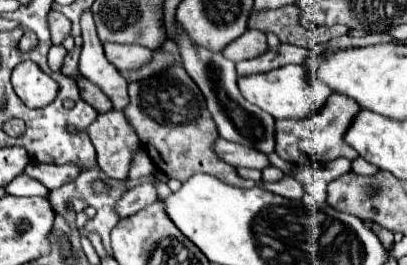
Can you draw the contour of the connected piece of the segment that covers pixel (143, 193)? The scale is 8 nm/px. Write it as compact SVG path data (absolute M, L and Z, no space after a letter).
M142 183L142 185L136 185L132 187L118 203L116 203L116 211L120 217L128 217L148 205L152 205L154 201L158 199L158 193L156 193L156 187L154 183Z

